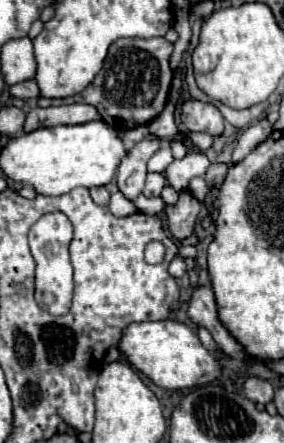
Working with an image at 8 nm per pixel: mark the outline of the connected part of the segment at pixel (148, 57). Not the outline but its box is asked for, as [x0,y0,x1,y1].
[40,38,172,130]

